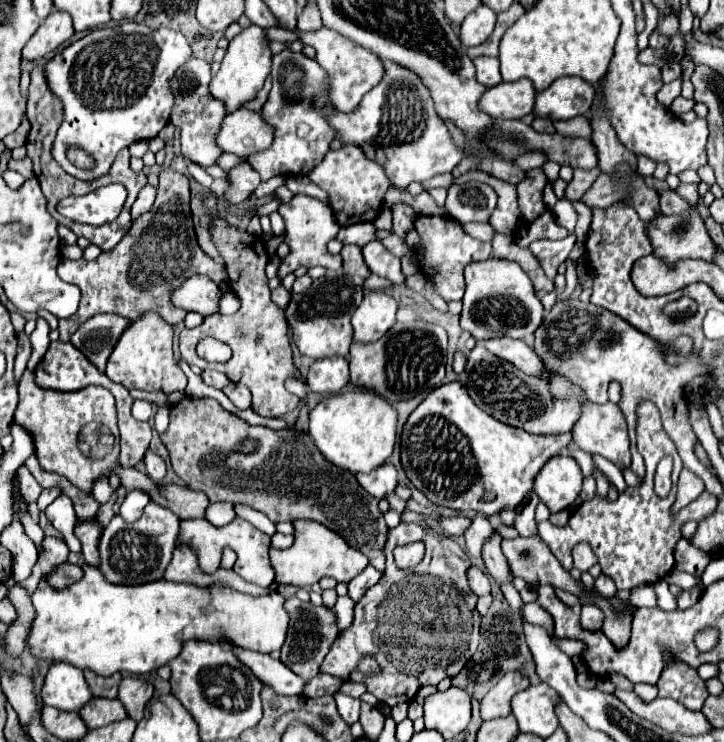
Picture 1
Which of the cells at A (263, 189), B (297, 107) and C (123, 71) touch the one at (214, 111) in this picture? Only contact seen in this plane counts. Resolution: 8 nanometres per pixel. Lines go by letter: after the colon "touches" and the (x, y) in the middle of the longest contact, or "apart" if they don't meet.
A: apart
B: apart
C: touches (170, 87)

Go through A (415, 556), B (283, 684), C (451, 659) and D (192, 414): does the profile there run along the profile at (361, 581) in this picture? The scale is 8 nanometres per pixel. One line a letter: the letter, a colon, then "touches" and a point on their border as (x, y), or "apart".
A: apart
B: apart
C: touches (369, 588)
D: touches (375, 568)

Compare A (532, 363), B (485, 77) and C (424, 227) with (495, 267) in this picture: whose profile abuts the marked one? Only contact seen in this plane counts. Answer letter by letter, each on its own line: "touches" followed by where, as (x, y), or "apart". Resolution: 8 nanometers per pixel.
A: touches (498, 336)
B: apart
C: touches (464, 275)

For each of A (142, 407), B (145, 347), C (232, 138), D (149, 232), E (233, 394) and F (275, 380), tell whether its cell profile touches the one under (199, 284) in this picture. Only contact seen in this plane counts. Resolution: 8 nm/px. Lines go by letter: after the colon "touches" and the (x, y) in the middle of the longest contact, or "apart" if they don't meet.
A: apart
B: apart
C: apart
D: touches (188, 279)
E: apart
F: touches (211, 314)

